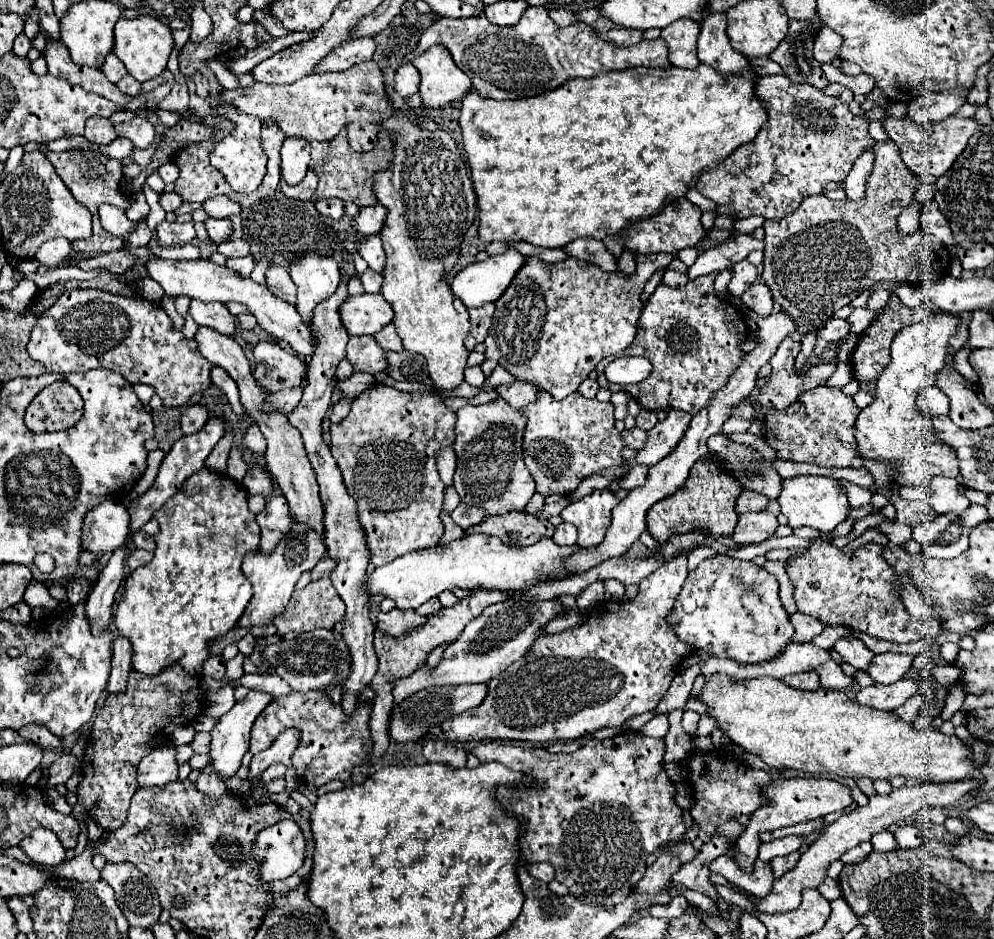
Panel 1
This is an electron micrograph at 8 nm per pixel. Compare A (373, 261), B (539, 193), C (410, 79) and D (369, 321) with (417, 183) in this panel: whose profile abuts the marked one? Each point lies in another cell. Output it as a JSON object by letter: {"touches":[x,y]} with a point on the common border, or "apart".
{"A":{"touches":[384,252]},"B":{"touches":[473,187]},"C":"apart","D":{"touches":[390,304]}}

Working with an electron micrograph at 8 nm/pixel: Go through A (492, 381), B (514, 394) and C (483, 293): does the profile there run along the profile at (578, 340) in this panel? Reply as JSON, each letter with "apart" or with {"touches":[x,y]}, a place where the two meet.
{"A":{"touches":[507,370]},"B":{"touches":[531,381]},"C":{"touches":[510,279]}}

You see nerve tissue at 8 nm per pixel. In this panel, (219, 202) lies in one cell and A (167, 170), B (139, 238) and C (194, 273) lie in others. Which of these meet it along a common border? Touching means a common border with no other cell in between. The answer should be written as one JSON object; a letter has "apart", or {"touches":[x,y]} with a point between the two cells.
{"A":"apart","B":"apart","C":"apart"}

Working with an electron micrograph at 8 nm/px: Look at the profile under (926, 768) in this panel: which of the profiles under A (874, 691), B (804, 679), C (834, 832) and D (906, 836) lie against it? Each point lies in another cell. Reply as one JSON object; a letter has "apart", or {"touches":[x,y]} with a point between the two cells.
{"A":{"touches":[872,707]},"B":{"touches":[797,688]},"C":{"touches":[944,782]},"D":"apart"}

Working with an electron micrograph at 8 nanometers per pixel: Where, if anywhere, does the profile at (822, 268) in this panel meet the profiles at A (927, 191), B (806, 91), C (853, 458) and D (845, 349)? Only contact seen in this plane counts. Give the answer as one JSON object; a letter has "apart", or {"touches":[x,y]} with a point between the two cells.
{"A":{"touches":[916,191]},"B":{"touches":[794,209]},"C":{"touches":[788,405]},"D":"apart"}

